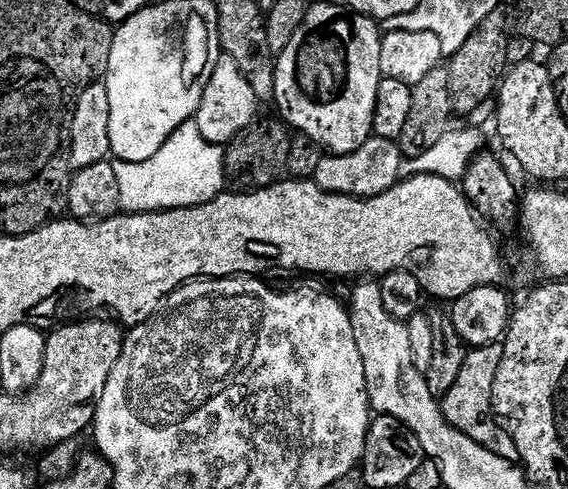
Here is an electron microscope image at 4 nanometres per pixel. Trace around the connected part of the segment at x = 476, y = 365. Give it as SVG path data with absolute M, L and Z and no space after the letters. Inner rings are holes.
M497 345L484 346L468 352L464 365L452 388L446 391L441 399L443 417L450 422L452 428L463 432L467 436L472 436L475 442L482 444L484 448L497 455L506 454L508 453L507 451L517 447L516 438L512 434L510 437L503 429L495 427L490 429L488 423L483 421L490 415L493 407L492 399L495 399L496 372L499 370L499 362L502 361L502 355L502 348ZM471 373L475 373L475 375L471 377ZM479 430L482 432L480 434L476 433Z

